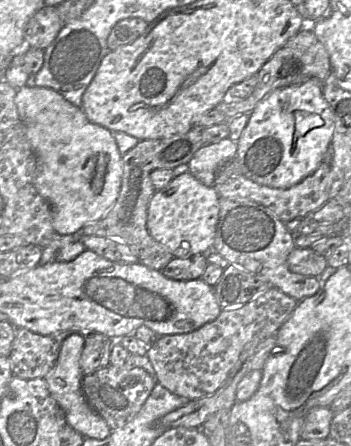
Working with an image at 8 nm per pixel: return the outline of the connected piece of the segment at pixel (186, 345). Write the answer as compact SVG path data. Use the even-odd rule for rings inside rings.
M271 287L242 306L222 309L214 321L191 333L157 337L147 352L157 383L189 401L214 394L227 380L245 346L254 338L275 336L298 302Z

